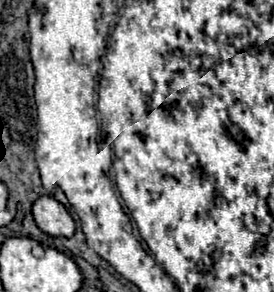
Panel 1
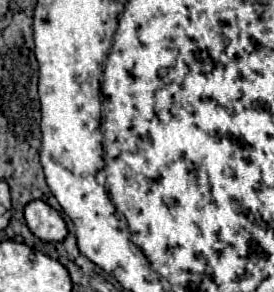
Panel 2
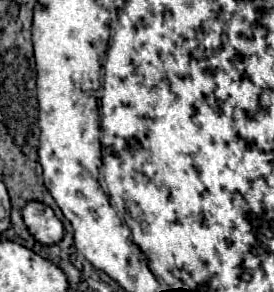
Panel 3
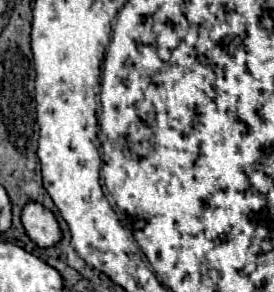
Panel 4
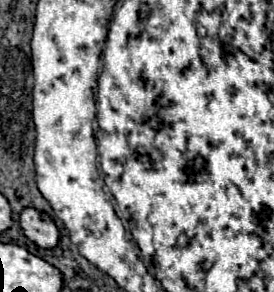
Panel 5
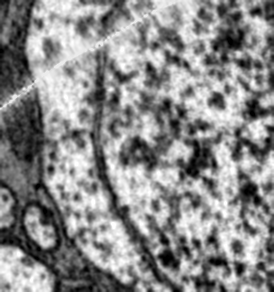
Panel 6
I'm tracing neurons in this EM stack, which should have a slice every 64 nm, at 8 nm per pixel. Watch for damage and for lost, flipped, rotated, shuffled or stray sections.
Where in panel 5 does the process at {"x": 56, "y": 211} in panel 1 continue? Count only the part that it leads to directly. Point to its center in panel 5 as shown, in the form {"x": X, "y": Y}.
{"x": 38, "y": 227}

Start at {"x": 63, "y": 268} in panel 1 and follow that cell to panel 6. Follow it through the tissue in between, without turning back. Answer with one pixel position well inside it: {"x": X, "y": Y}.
{"x": 9, "y": 274}

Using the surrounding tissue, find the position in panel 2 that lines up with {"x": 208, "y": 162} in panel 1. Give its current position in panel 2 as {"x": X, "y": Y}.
{"x": 202, "y": 166}

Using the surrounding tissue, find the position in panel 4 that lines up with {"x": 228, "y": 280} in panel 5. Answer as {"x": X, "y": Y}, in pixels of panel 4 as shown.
{"x": 227, "y": 282}

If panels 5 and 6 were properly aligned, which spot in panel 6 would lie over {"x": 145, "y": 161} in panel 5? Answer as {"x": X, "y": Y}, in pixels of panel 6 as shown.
{"x": 147, "y": 159}

